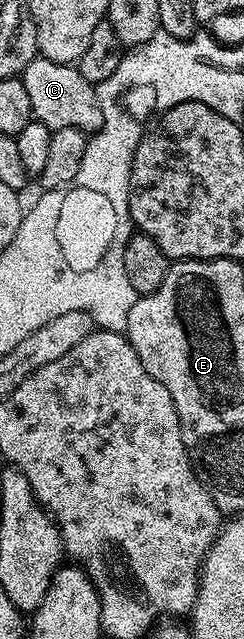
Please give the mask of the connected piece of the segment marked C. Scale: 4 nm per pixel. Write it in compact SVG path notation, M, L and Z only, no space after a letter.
M35 58L19 78L31 93L31 109L36 122L47 125L50 131L59 129L79 129L86 133L96 133L103 125L103 109L99 109L97 89L94 84L79 73L72 63L56 63L50 59Z

